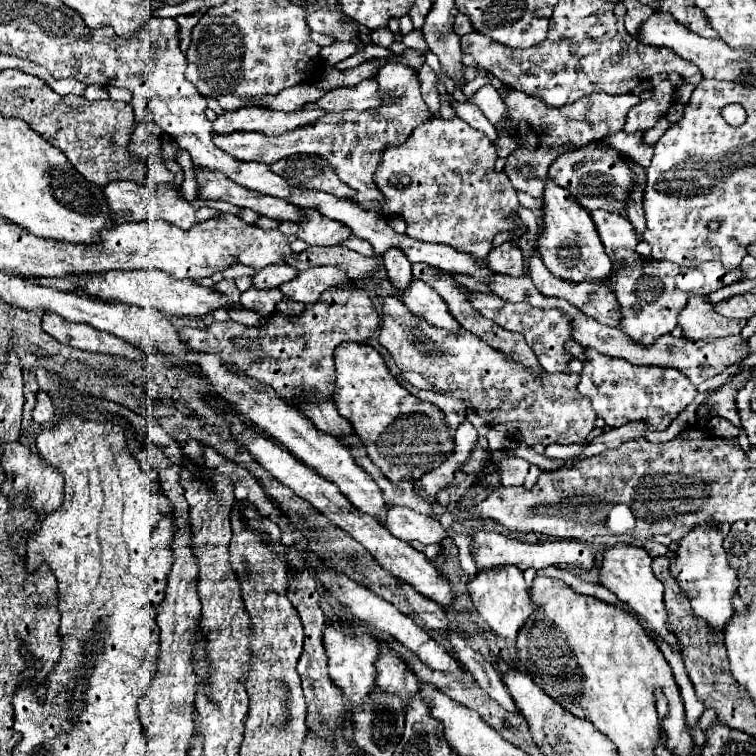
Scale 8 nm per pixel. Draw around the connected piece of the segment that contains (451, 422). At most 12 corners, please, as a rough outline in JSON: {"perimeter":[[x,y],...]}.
{"perimeter":[[416,391],[422,401],[430,401],[446,415],[450,435],[464,421],[466,403],[434,391]]}

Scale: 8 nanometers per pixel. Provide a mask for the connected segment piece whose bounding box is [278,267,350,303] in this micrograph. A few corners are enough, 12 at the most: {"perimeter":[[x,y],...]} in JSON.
{"perimeter":[[338,267],[300,271],[278,289],[302,303],[318,301],[320,293],[350,279]]}

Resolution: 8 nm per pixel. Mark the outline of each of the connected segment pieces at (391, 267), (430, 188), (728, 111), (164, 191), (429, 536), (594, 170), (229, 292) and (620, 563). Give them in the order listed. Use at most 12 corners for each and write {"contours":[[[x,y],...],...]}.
{"contours":[[[398,247],[382,255],[388,279],[404,289],[412,279],[410,261]],[[462,119],[418,125],[374,173],[406,234],[484,259],[518,193]],[[740,105],[722,109],[722,117],[730,125],[742,125],[746,111]],[[112,181],[118,223],[162,219],[190,229],[222,215],[194,207],[172,183]],[[390,505],[384,525],[398,539],[442,543],[446,531],[434,517]],[[606,141],[556,157],[548,179],[586,211],[626,215],[632,161]],[[220,281],[214,285],[232,303],[238,303],[240,291],[234,281]],[[606,547],[600,585],[678,651],[646,549]]]}

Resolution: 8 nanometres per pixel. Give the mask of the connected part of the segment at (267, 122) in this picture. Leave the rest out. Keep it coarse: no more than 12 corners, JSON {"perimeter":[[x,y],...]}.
{"perimeter":[[262,107],[224,111],[216,135],[256,131],[282,135],[324,111],[284,113]]}

